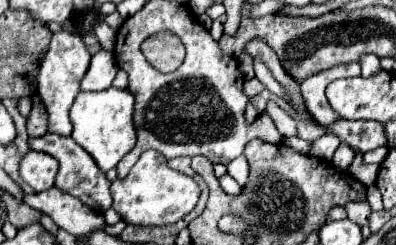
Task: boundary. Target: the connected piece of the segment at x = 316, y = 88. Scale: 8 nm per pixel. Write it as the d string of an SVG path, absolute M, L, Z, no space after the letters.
M338 65L324 73L318 73L310 79L306 79L300 85L300 95L304 99L306 109L312 113L312 117L323 126L327 126L341 117L331 108L325 95L326 85L340 77L358 77L360 65Z

